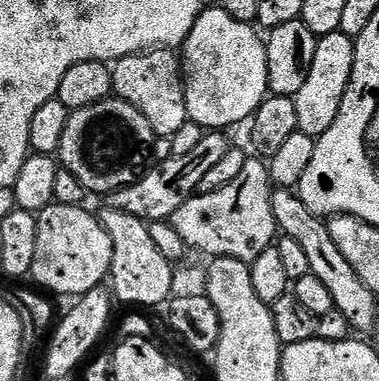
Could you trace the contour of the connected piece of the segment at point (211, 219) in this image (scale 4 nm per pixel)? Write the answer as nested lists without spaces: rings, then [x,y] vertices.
[[[246,160],[243,171],[219,191],[197,193],[171,218],[171,224],[190,250],[206,253],[206,258],[231,257],[251,263],[274,244],[279,230],[273,214],[273,190],[268,164]]]

